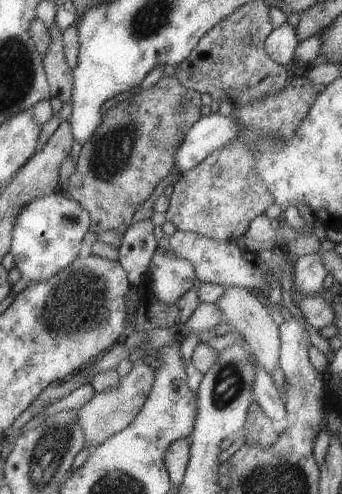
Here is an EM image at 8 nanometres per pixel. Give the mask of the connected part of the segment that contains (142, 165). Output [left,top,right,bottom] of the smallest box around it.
[62,76,201,234]

